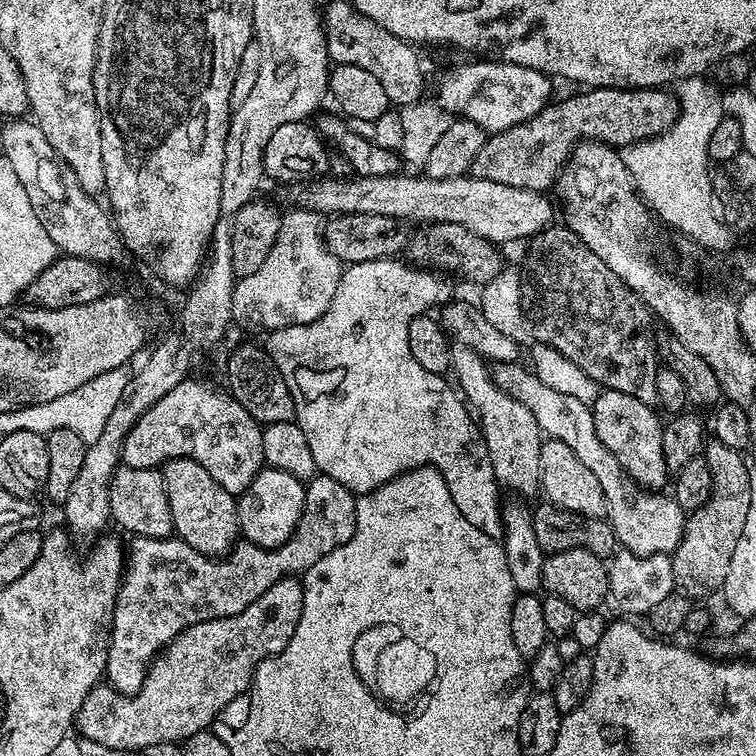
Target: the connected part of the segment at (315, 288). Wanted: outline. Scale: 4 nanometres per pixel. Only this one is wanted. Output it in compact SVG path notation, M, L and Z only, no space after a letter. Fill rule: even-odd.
M293 208L293 212L283 213L277 241L271 247L266 262L254 274L235 281L232 319L244 328L261 328L261 333L267 334L286 326L302 326L314 322L322 318L322 314L326 314L326 306L330 306L330 301L334 299L334 290L338 290L345 265L328 249L324 238L325 217L308 208Z

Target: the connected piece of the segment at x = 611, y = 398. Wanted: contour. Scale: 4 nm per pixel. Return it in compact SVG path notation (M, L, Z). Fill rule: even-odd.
M604 388L596 397L596 401L590 406L594 418L594 430L598 430L598 438L602 438L602 446L622 462L626 474L634 478L642 488L649 490L660 490L664 483L669 483L670 473L666 466L666 454L662 452L662 434L664 424L656 417L657 409L646 402L638 402L634 394L622 394L617 388Z

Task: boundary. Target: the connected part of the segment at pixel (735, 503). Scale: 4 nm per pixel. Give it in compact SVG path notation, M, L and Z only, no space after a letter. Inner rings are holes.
M714 438L707 441L702 455L710 466L712 493L706 506L694 510L685 519L684 537L670 555L672 569L681 585L719 589L728 579L731 558L743 534L746 514L749 513L750 475L747 474L748 460L730 446L722 446L722 442Z

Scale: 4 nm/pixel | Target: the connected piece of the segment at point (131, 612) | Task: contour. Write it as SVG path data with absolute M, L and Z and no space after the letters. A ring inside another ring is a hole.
M317 474L307 481L302 518L298 518L298 526L285 544L277 548L263 548L241 539L233 544L232 551L223 558L202 554L179 538L159 540L149 536L132 536L132 545L129 543L126 548L124 578L120 581L114 606L108 647L107 683L123 696L133 696L142 686L144 673L148 671L152 661L175 636L200 622L226 618L246 610L246 606L262 598L262 594L270 590L274 582L287 576L299 577L308 572L314 562L322 562L322 558L326 558L330 550L338 550L338 546L350 542L356 529L356 502L357 497L346 486L342 486L342 482L334 482L334 478Z

